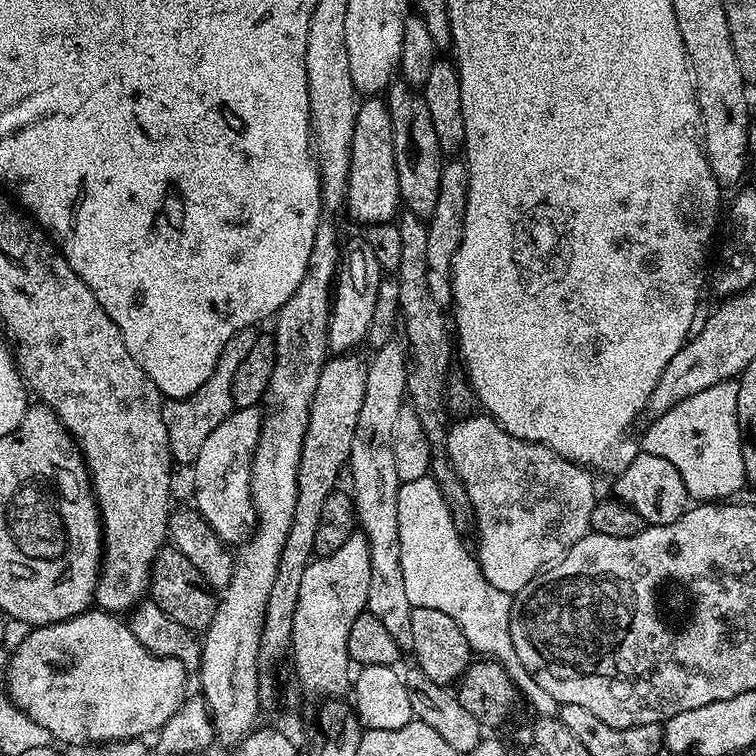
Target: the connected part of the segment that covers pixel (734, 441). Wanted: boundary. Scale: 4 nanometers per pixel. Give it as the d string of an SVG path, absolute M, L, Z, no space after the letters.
M733 381L710 386L710 390L702 390L702 394L694 394L666 414L655 417L654 428L644 434L643 451L671 462L678 474L682 474L682 482L686 482L693 501L727 501L746 488L737 410L738 390Z

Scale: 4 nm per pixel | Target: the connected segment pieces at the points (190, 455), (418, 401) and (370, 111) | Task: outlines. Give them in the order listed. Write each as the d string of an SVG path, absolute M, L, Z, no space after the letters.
M255 327L238 330L238 334L234 334L234 338L230 338L230 342L226 342L216 363L214 374L210 374L210 378L206 378L206 382L202 382L202 386L198 386L198 390L194 390L194 394L181 400L165 399L166 434L170 438L172 459L177 465L195 465L198 454L202 450L203 444L206 443L206 438L210 438L210 434L214 434L214 430L218 430L221 422L234 411L232 402L234 374L238 374L238 366L242 366L242 358L246 358L246 354L250 354L257 335Z
M407 210L398 216L398 227L402 234L402 262L398 262L394 278L398 282L398 302L402 317L403 339L406 341L408 360L406 361L406 393L410 407L418 414L418 422L422 422L422 430L426 430L426 438L432 443L432 466L430 475L438 482L438 490L442 490L442 498L446 498L446 506L450 510L450 518L454 518L454 526L462 533L468 534L476 527L474 506L470 502L470 494L466 494L466 486L452 464L452 459L443 445L448 439L450 413L446 407L446 389L450 379L448 367L454 360L454 340L450 335L450 324L444 321L445 309L434 302L434 294L430 294L430 282L426 278L426 238L428 226L423 216L416 216Z
M378 96L365 100L368 101L357 107L355 116L345 203L351 216L367 226L391 223L397 217L402 201L394 158L393 123L390 122L387 103Z

